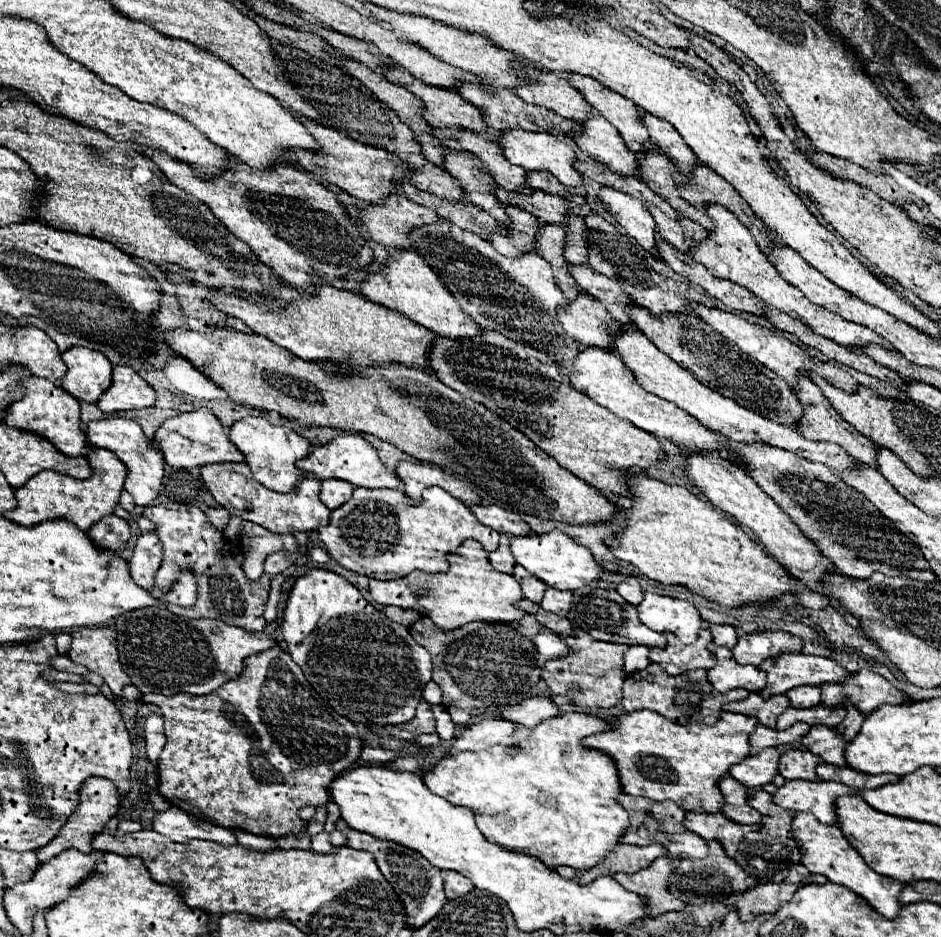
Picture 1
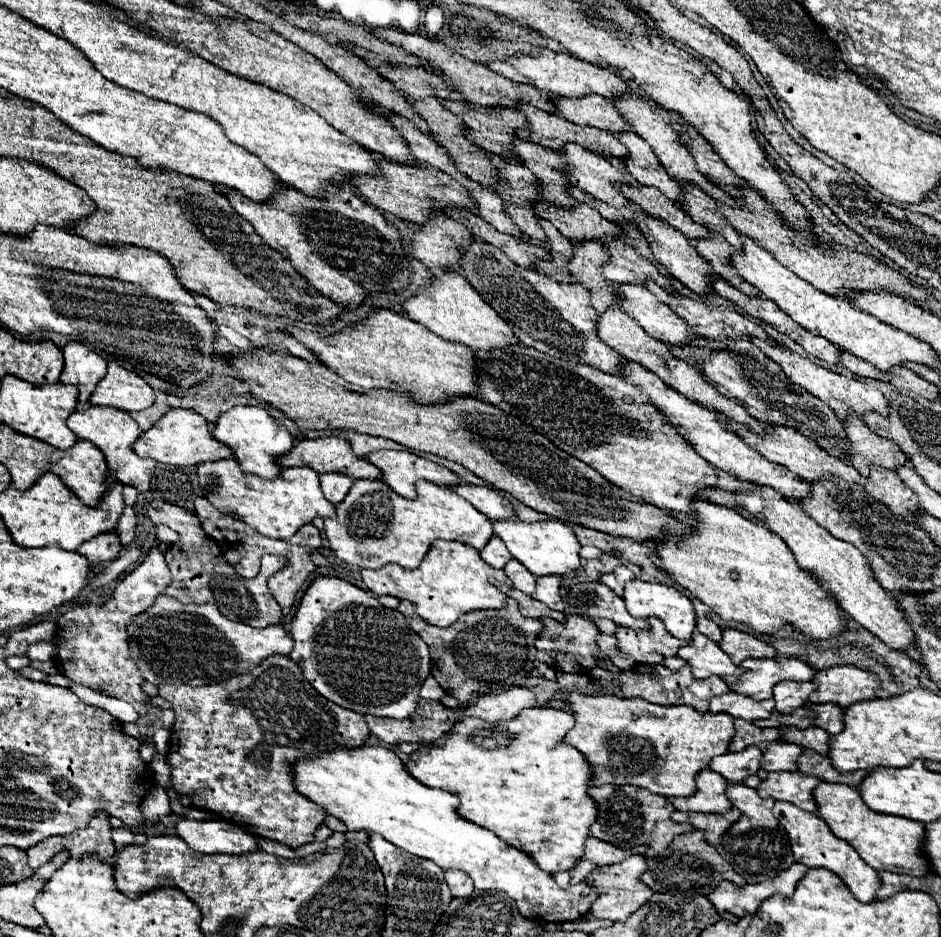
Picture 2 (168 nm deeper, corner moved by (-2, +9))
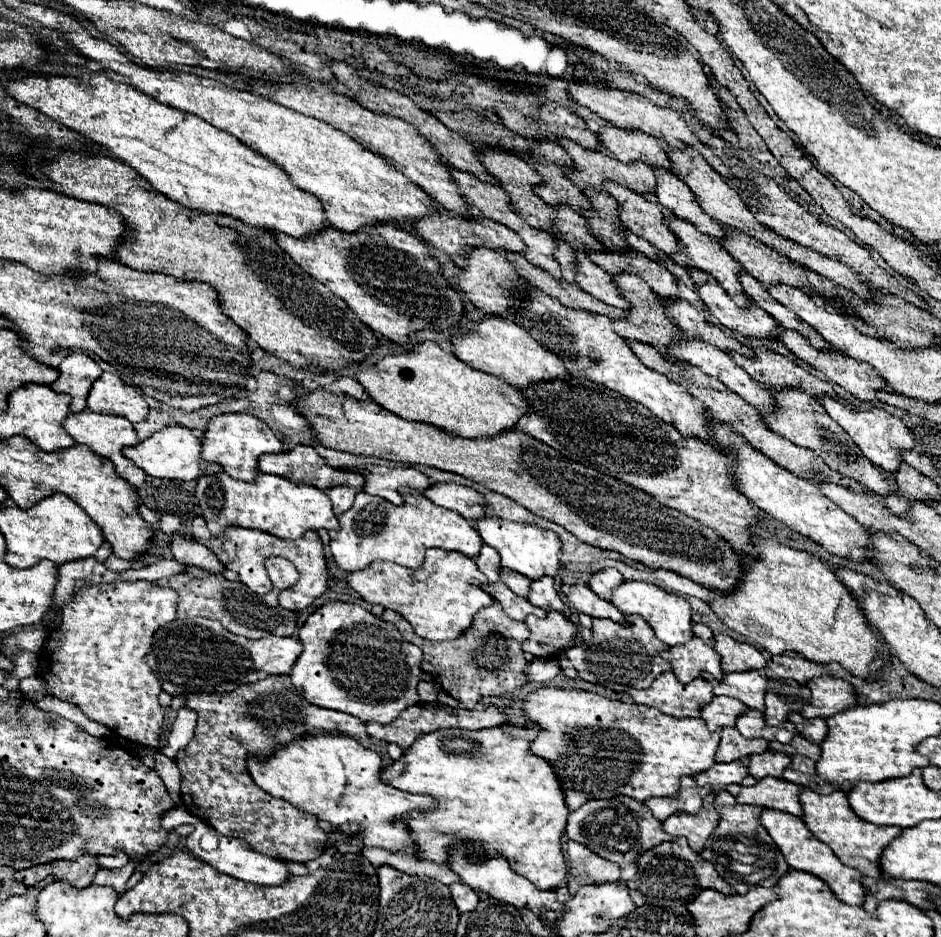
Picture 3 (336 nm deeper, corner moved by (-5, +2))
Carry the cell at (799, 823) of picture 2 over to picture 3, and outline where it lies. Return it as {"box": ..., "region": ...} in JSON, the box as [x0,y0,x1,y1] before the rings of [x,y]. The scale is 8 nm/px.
{"box":[761,810,865,906],"region":[[[763,810],[761,812],[761,824],[771,832],[775,844],[781,848],[787,864],[793,868],[793,870],[801,870],[801,872],[809,872],[821,880],[825,880],[833,894],[843,900],[845,904],[849,906],[863,906],[865,902],[865,888],[861,884],[861,878],[863,874],[859,874],[859,870],[851,868],[851,866],[845,866],[835,854],[831,848],[827,848],[827,844],[823,844],[821,840],[817,840],[815,836],[811,836],[807,824],[793,816],[793,814],[787,814],[787,812],[781,812],[781,810]]]}

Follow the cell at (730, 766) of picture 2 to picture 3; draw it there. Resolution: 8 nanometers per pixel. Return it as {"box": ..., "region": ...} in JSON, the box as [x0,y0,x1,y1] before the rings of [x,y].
{"box":[695,760,749,790],"region":[[[735,760],[735,762],[729,762],[729,764],[719,762],[713,768],[697,774],[695,782],[699,786],[711,784],[715,790],[721,790],[721,788],[725,788],[729,784],[739,784],[747,774],[749,774],[749,768],[741,760]]]}

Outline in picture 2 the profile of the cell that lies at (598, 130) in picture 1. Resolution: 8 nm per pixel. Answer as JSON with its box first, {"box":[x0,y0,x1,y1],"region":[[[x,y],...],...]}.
{"box":[618,131,682,205],"region":[[[624,131],[618,135],[618,139],[626,145],[630,151],[628,161],[624,161],[626,171],[640,183],[648,187],[660,189],[670,201],[676,205],[682,205],[682,187],[666,173],[666,169],[660,165],[658,157],[652,153],[652,147],[640,139],[632,131]]]}

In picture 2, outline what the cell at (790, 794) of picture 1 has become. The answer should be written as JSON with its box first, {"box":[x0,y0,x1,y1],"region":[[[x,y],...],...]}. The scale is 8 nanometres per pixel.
{"box":[756,773,820,813],"region":[[[768,773],[768,777],[756,787],[760,797],[772,797],[776,801],[788,801],[798,805],[804,811],[816,813],[816,803],[812,797],[814,787],[820,783],[818,777],[802,775],[802,773]]]}

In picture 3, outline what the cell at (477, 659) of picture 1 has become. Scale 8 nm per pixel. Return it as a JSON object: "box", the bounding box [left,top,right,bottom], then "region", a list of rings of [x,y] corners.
{"box":[381,602,529,708],"region":[[[497,602],[479,610],[471,626],[467,628],[467,632],[463,632],[459,638],[449,642],[429,642],[429,640],[417,638],[411,624],[393,610],[385,610],[381,618],[387,622],[393,622],[403,632],[403,640],[421,646],[423,650],[421,668],[427,674],[431,674],[431,678],[447,694],[459,700],[465,708],[475,708],[479,698],[501,696],[521,688],[527,682],[527,676],[525,676],[527,660],[521,650],[521,644],[529,638],[529,628],[525,626],[525,622],[511,620]]]}

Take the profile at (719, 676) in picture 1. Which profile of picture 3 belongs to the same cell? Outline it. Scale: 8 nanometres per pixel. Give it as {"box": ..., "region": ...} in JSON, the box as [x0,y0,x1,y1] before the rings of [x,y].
{"box":[663,636,723,684],"region":[[[697,636],[693,640],[689,640],[687,644],[671,646],[667,652],[663,652],[663,658],[667,662],[671,662],[675,676],[683,684],[693,682],[703,672],[709,672],[717,680],[723,678],[721,656]]]}

